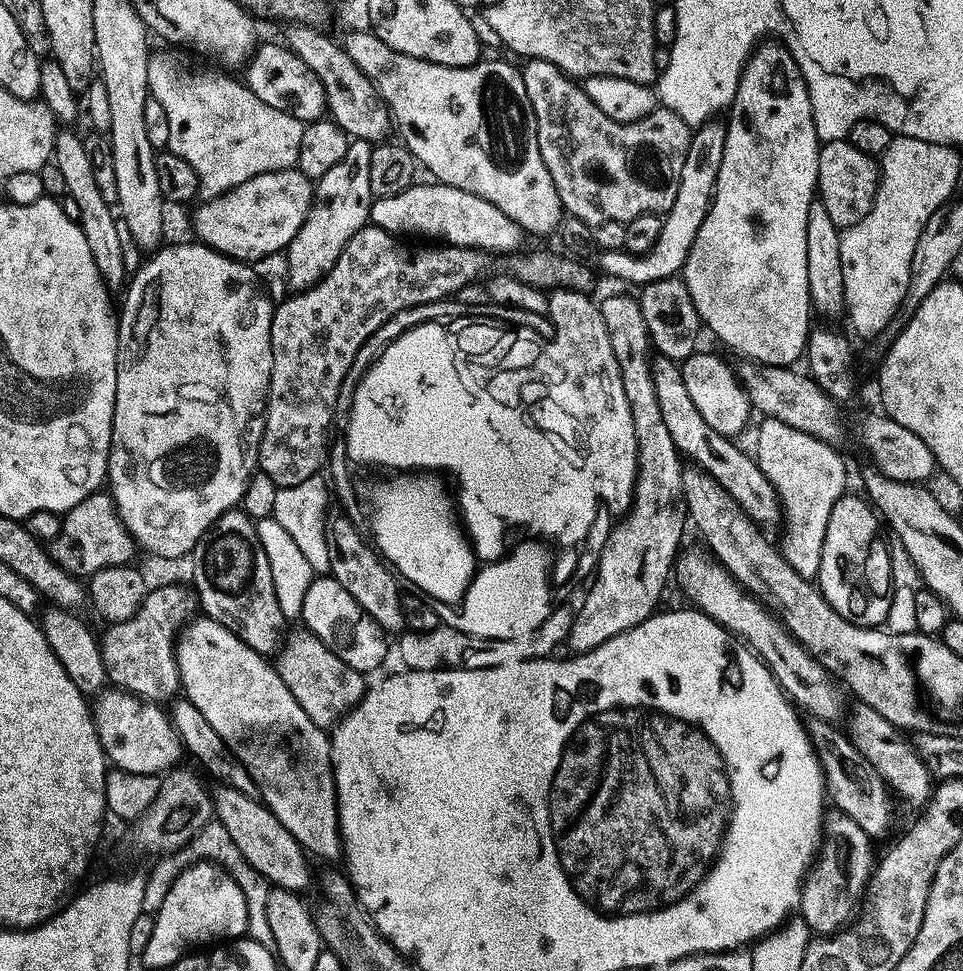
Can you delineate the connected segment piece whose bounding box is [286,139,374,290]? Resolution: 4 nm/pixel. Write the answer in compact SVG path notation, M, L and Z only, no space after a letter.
M349 139L346 155L320 180L315 181L312 209L298 234L289 242L288 284L292 290L313 288L338 262L346 242L369 223L374 199L370 190L370 154L374 144L371 140Z

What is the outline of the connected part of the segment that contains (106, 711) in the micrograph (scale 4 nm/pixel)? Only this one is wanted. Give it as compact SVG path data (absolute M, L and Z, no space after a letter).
M115 686L109 687L95 697L92 717L98 730L98 738L104 747L104 755L115 767L130 774L155 776L167 773L181 763L180 756L185 755L184 745L181 744L180 735L172 726L169 713L165 709L163 712L160 708L163 707L159 703L143 700L140 696L135 696L133 692L125 692L123 688Z

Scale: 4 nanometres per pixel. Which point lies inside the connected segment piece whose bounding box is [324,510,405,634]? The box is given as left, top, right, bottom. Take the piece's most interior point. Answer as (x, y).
(364, 574)

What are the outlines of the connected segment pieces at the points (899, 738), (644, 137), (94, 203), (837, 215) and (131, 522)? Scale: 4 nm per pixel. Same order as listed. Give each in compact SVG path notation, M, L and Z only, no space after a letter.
M862 703L855 705L852 717L848 720L847 735L855 746L870 762L878 774L885 780L893 793L899 794L910 804L924 806L931 799L934 791L934 777L924 764L923 758L916 753L916 745L911 739L907 740L905 733L896 728L878 710Z
M533 59L525 64L528 65L522 68L524 85L536 119L538 150L542 150L542 162L546 162L546 170L550 170L561 209L567 215L582 218L582 222L590 226L611 220L627 224L647 212L663 214L674 206L678 178L682 178L682 162L686 162L686 150L692 141L693 129L689 124L663 106L657 106L640 121L620 124L608 118L587 97L583 87L573 77L565 76L558 66Z
M60 130L56 133L54 166L60 171L60 180L76 207L75 215L82 234L86 234L86 243L90 245L90 254L94 254L94 266L98 266L98 274L104 279L109 289L123 289L126 284L126 273L122 266L122 235L121 225L114 215L113 205L102 198L98 191L98 181L94 179L94 166L90 162L90 154L86 154L83 139L75 136L72 130Z
M845 138L821 143L816 179L818 202L826 206L826 214L830 214L830 222L834 222L836 228L843 230L854 226L862 222L866 214L870 214L879 182L877 161L855 148L849 140Z
M172 244L151 253L148 260L131 273L123 293L124 305L118 308L118 386L114 394L114 422L112 423L112 445L108 451L107 487L116 504L116 513L122 518L126 530L141 549L153 552L164 560L187 557L199 540L208 534L212 523L222 514L233 511L239 505L248 480L257 471L260 459L260 443L264 433L264 409L268 399L270 374L272 373L272 343L270 326L274 311L274 300L264 293L260 280L251 263L233 260L207 248L205 244Z

